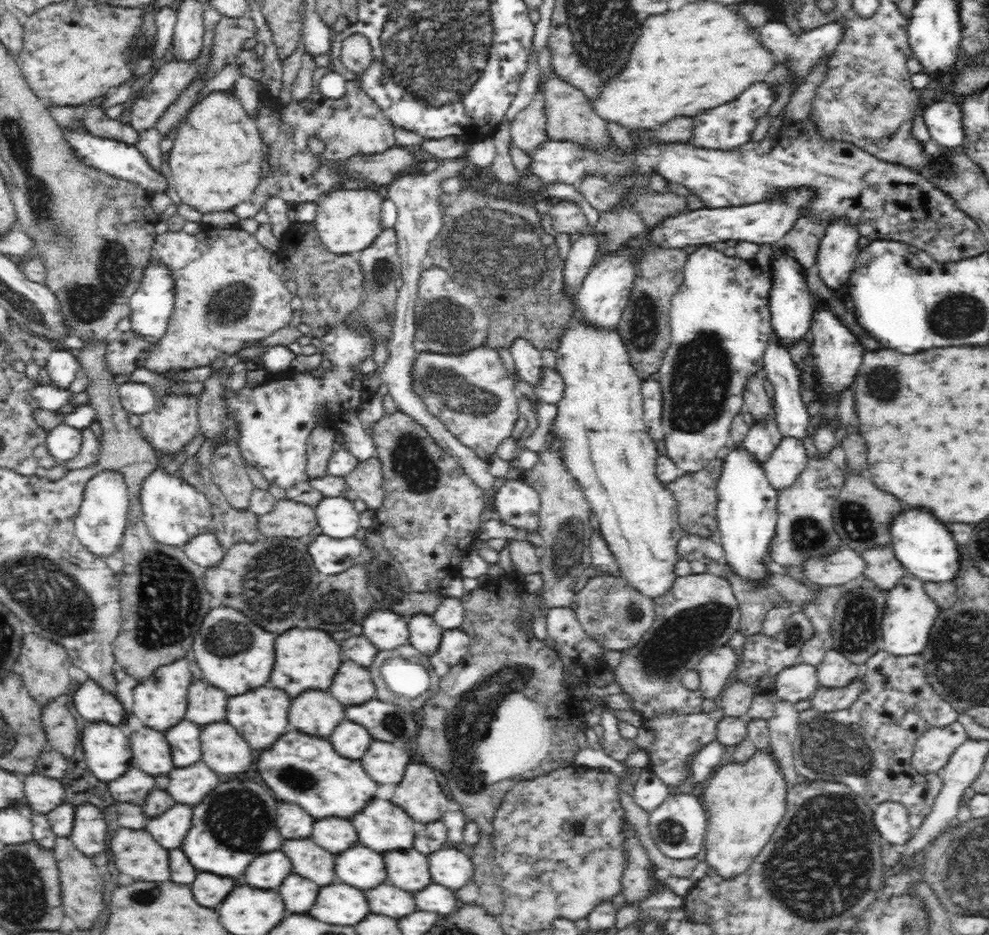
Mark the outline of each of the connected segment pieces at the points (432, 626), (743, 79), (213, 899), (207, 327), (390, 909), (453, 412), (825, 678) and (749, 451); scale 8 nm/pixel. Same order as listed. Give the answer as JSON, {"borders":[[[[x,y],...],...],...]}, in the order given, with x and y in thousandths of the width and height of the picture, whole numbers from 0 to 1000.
{"borders":[[[[423,656],[414,660],[413,665],[414,689],[431,702],[437,702],[445,694],[449,675],[439,666],[435,658]]],[[[722,1],[694,3],[686,11],[653,19],[649,32],[639,45],[637,58],[631,71],[615,81],[601,103],[595,103],[595,111],[609,128],[629,135],[635,141],[659,139],[681,124],[700,124],[708,118],[720,116],[728,109],[742,105],[756,88],[762,88],[777,75],[777,58],[764,49],[762,36],[754,32],[754,26],[740,17],[734,5]]],[[[204,933],[198,943],[194,945],[194,952],[198,956],[198,963],[204,969],[220,969],[229,958],[243,948],[243,941],[237,937],[226,935],[210,935]]],[[[208,244],[198,250],[192,250],[188,246],[170,246],[164,250],[158,250],[152,264],[151,278],[153,282],[169,289],[176,321],[171,336],[171,348],[167,370],[156,374],[147,385],[148,395],[166,396],[174,393],[202,394],[216,389],[222,381],[232,382],[241,376],[246,370],[265,368],[269,361],[281,351],[292,349],[293,323],[285,327],[285,332],[279,329],[279,297],[281,294],[273,287],[273,266],[261,259],[254,248],[247,245]]],[[[382,948],[378,952],[372,952],[372,963],[376,969],[376,975],[390,978],[396,982],[408,982],[413,978],[419,978],[423,973],[419,956],[404,952],[400,948]]],[[[491,370],[482,371],[469,381],[443,379],[428,375],[422,378],[419,394],[420,417],[431,431],[433,440],[469,477],[477,478],[488,491],[493,484],[499,484],[509,470],[516,466],[525,446],[524,424],[520,421],[520,410],[514,403],[514,397],[504,375]]],[[[840,694],[834,697],[832,707],[826,713],[826,721],[829,733],[836,736],[853,737],[855,734],[861,733],[871,725],[871,712],[861,706],[858,706],[855,701]]],[[[782,448],[777,455],[770,457],[761,455],[747,478],[761,494],[771,497],[789,471],[791,466]]]]}

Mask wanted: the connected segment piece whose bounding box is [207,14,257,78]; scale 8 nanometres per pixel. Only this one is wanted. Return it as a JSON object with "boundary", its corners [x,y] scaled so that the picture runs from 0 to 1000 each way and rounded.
{"boundary":[[[251,15],[243,19],[223,16],[217,27],[216,51],[209,81],[214,83],[224,71],[237,66],[249,43],[259,40],[259,21]]]}

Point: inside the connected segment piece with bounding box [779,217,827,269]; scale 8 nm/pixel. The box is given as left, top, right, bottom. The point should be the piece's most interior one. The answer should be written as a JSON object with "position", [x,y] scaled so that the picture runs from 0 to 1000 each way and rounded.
{"position":[812,255]}

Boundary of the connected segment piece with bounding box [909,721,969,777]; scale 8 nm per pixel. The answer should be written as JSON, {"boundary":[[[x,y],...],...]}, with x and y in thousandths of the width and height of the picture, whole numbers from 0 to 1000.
{"boundary":[[[969,771],[962,772],[953,780],[938,781],[931,785],[919,812],[922,825],[930,831],[946,828],[957,819],[965,801],[979,788],[977,778]]]}

